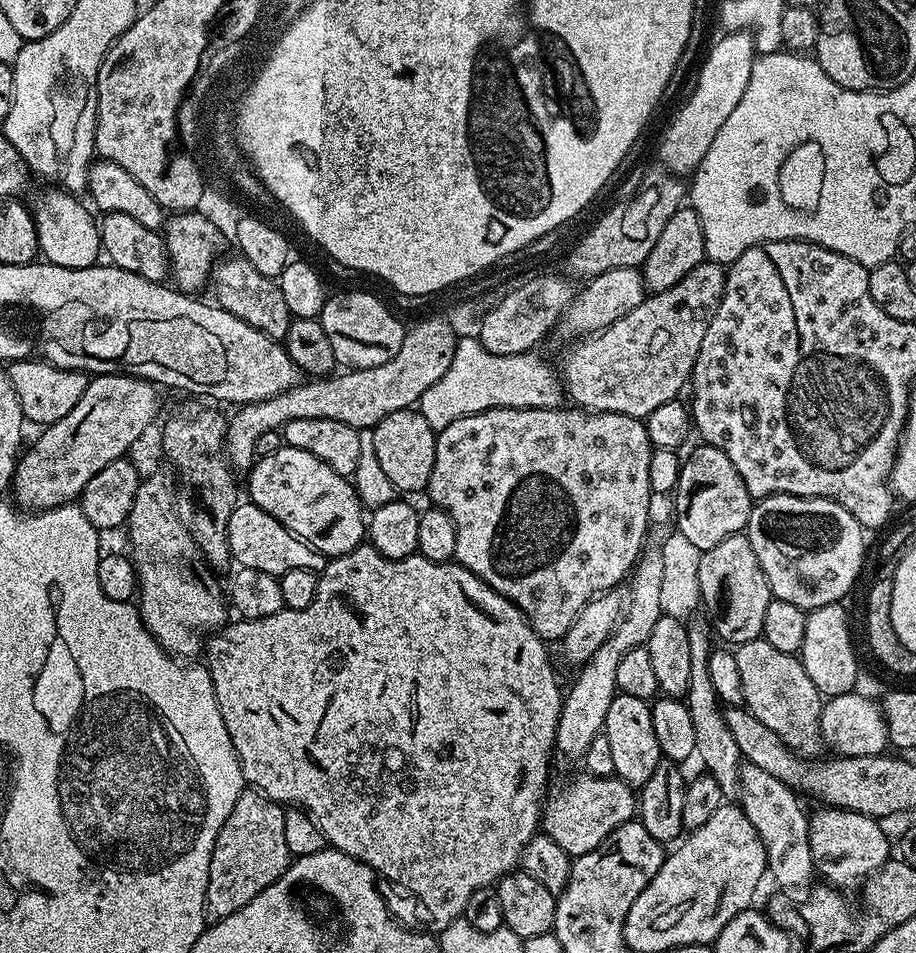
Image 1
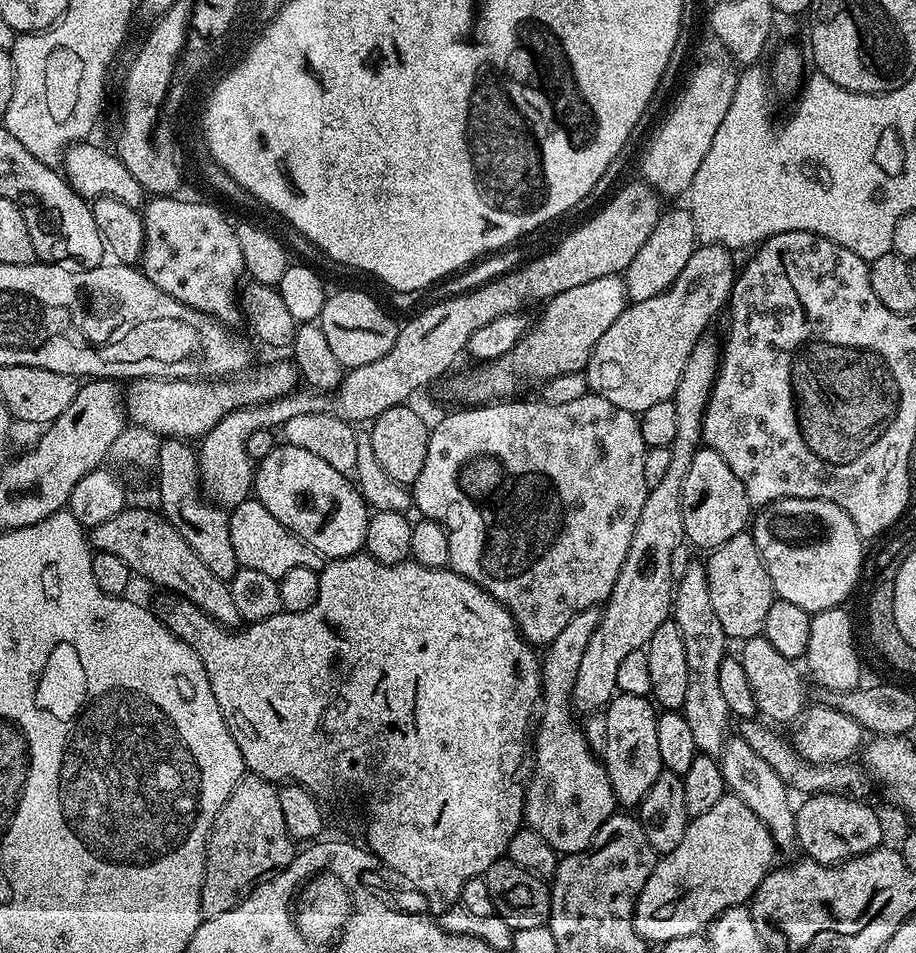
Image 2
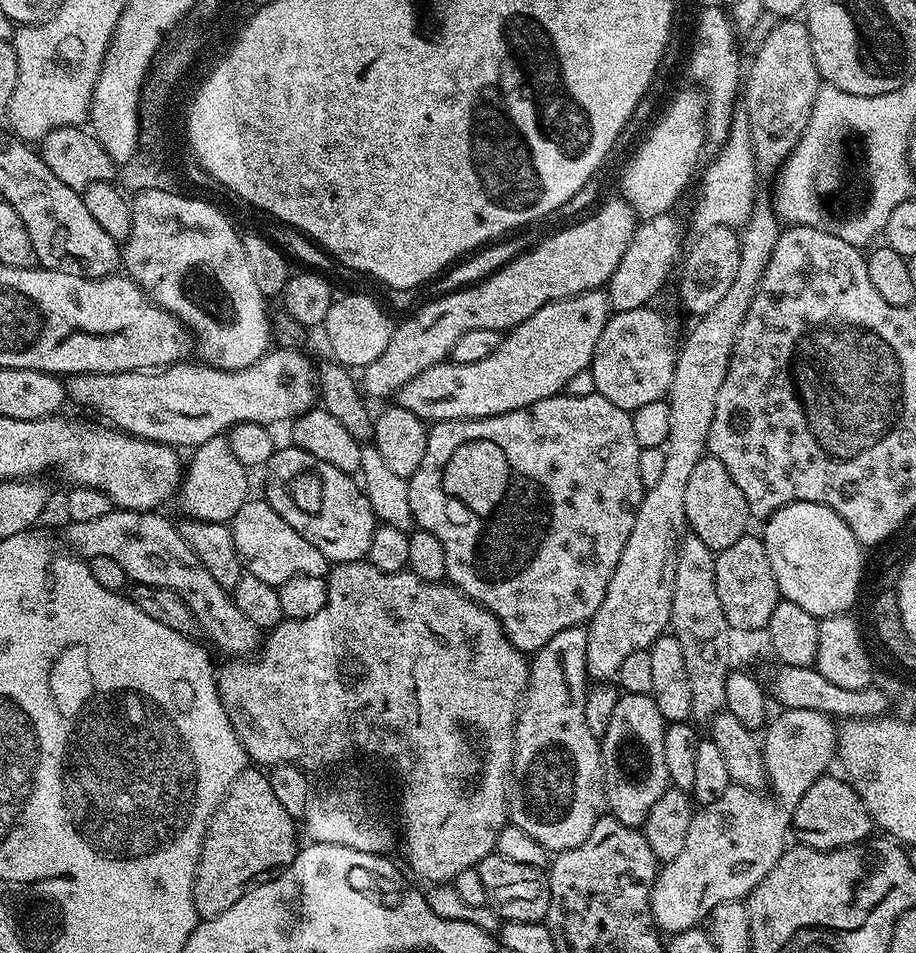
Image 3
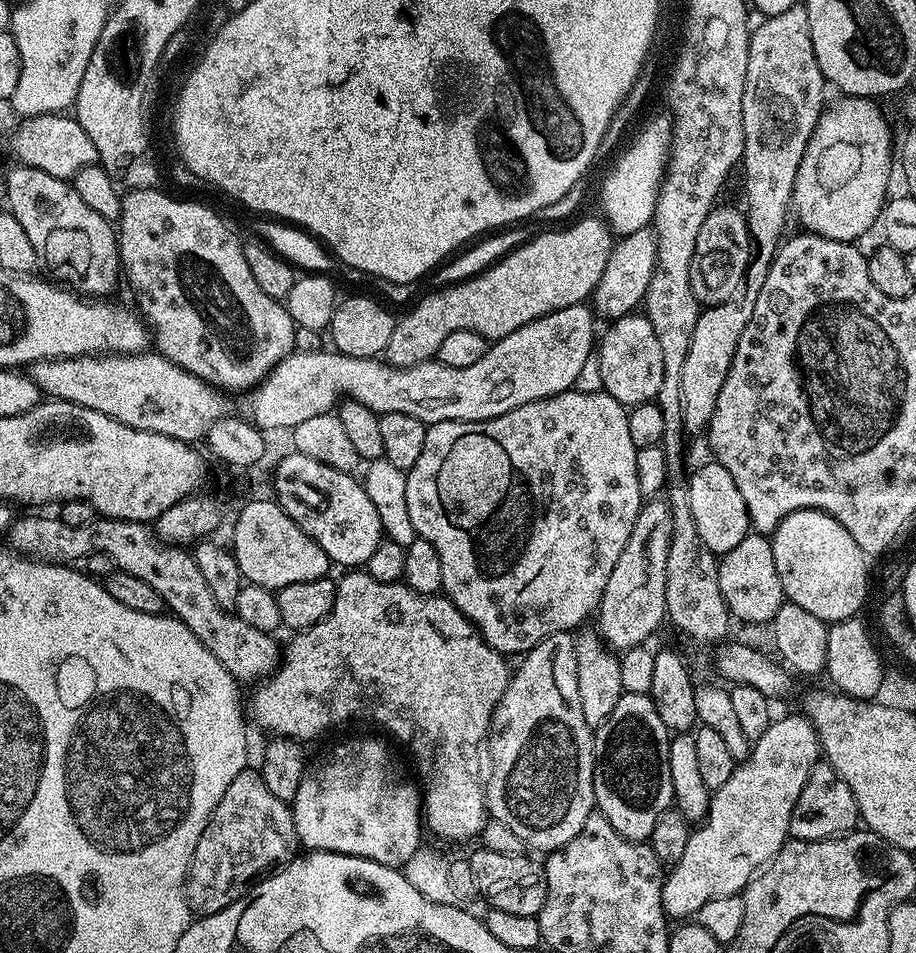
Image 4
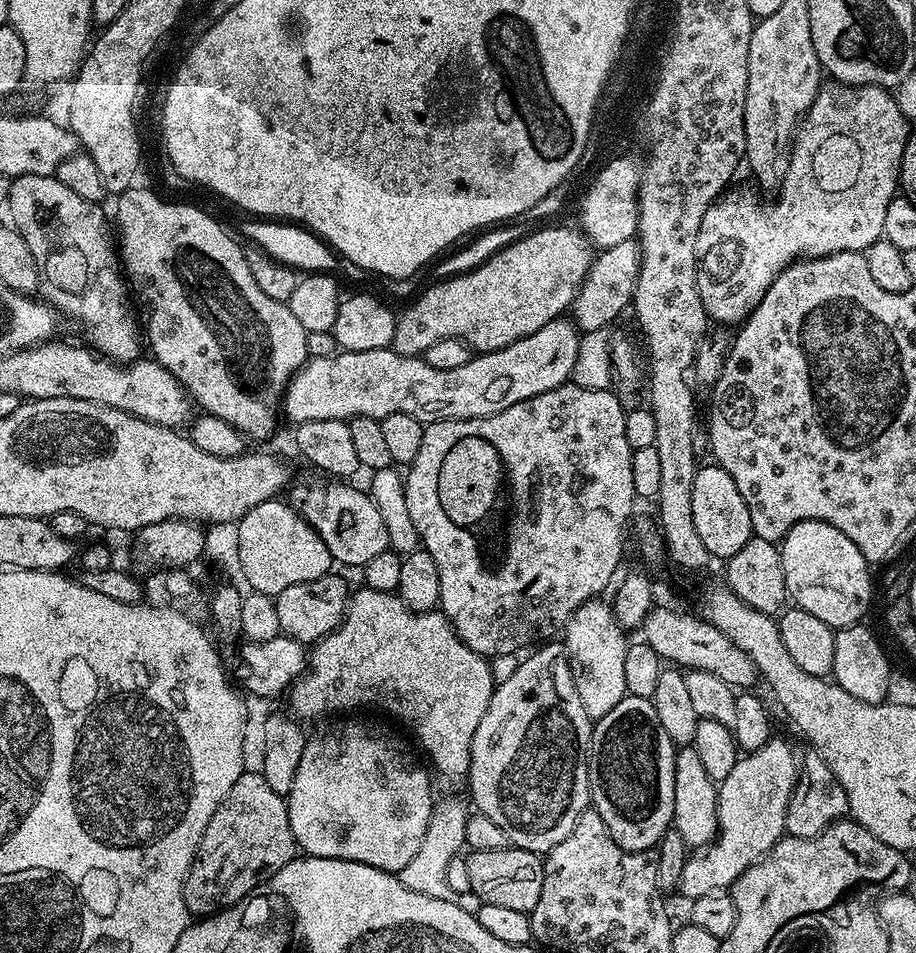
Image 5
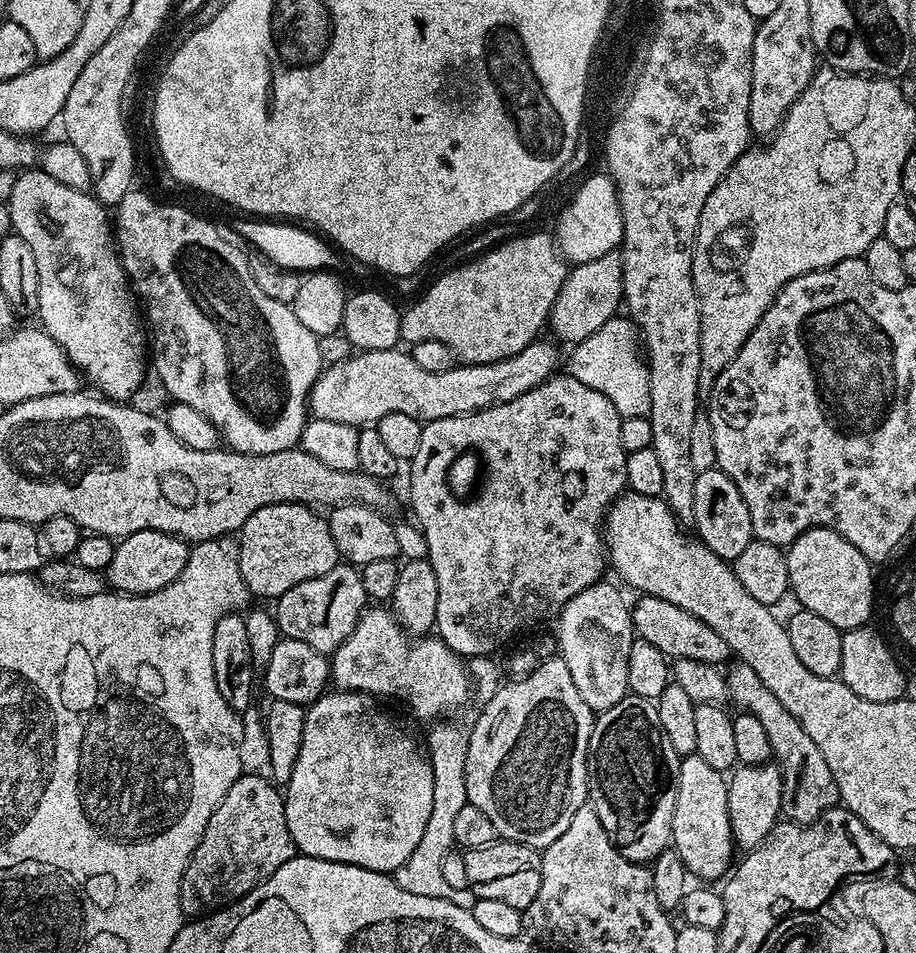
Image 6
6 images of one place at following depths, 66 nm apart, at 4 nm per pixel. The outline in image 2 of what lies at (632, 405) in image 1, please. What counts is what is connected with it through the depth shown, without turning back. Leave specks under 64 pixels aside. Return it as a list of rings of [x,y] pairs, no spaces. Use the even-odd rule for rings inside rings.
[[[724,245],[697,247],[690,262],[686,262],[686,270],[678,274],[676,281],[664,293],[655,300],[629,303],[618,322],[614,322],[614,326],[610,326],[594,346],[586,369],[589,389],[595,395],[614,402],[614,406],[622,406],[622,410],[637,414],[650,410],[654,402],[662,399],[660,368],[683,368],[686,358],[690,358],[694,338],[707,333],[704,331],[708,323],[719,314],[723,304],[725,307],[729,303],[732,284],[718,282],[718,274],[734,270],[726,266],[734,266],[734,256]]]

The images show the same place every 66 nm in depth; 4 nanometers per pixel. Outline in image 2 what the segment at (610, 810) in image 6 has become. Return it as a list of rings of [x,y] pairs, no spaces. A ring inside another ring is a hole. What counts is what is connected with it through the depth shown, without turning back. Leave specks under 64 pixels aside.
[[[617,694],[606,705],[606,750],[602,763],[612,783],[617,805],[638,806],[642,798],[646,798],[650,786],[654,786],[658,774],[665,771],[662,754],[658,754],[657,715],[653,701],[647,696]]]

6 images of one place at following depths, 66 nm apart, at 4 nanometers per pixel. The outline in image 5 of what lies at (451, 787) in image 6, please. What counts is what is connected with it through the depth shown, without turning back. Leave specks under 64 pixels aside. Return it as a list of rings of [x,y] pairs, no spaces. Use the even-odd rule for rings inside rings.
[[[448,796],[445,800],[437,799],[433,803],[430,822],[426,826],[426,835],[422,837],[422,846],[418,846],[418,854],[414,854],[414,859],[407,866],[402,866],[398,875],[402,886],[414,890],[414,894],[426,894],[435,900],[454,902],[462,910],[474,914],[480,908],[482,901],[472,891],[458,894],[458,890],[452,889],[450,881],[446,879],[446,866],[450,866],[450,862],[455,856],[461,855],[465,847],[464,839],[470,804],[467,799],[464,800],[460,801],[456,796]]]

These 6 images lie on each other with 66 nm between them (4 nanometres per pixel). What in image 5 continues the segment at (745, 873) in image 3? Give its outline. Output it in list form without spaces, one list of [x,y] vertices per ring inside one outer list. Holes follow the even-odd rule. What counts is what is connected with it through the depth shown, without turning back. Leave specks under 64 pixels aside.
[[[773,738],[758,750],[741,755],[734,770],[719,781],[718,826],[711,844],[689,855],[686,870],[678,889],[679,895],[695,898],[731,889],[732,883],[762,857],[785,835],[786,806],[796,785],[798,752],[788,740]]]

